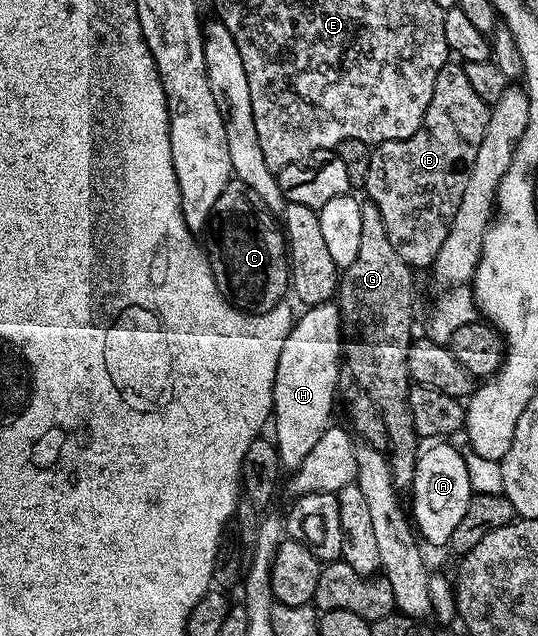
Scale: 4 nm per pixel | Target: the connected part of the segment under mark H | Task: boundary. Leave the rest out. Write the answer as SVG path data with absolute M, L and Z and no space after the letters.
M334 301L320 306L309 306L304 314L294 319L289 336L281 348L281 356L277 360L277 372L273 384L273 441L279 450L282 465L294 472L309 456L313 444L321 440L323 433L332 425L331 409L335 406L335 389L339 386L339 370L341 374L341 323L339 307Z

